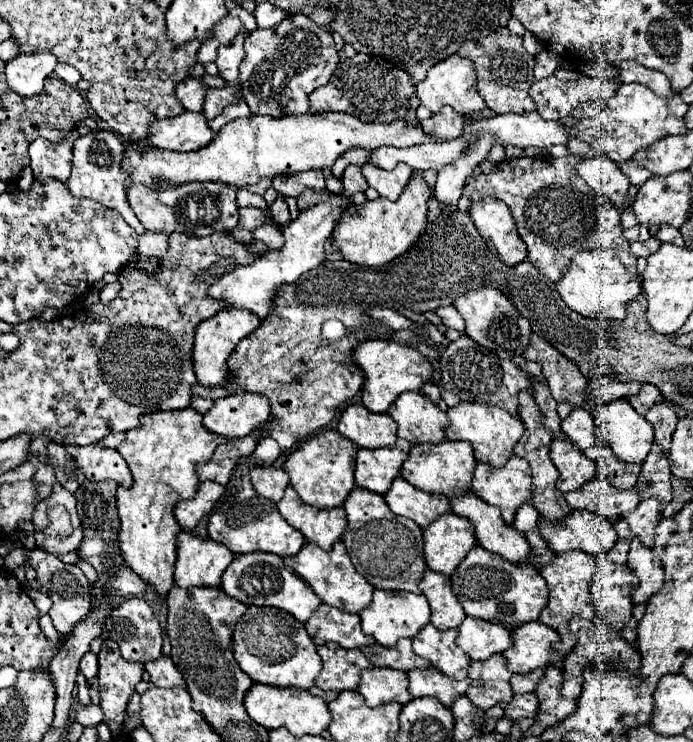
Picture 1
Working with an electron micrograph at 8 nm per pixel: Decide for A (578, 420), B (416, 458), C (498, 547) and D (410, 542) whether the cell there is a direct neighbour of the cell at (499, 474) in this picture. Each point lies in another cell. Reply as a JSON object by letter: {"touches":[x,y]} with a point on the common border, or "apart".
{"A":"apart","B":{"touches":[472,476]},"C":{"touches":[492,505]},"D":"apart"}

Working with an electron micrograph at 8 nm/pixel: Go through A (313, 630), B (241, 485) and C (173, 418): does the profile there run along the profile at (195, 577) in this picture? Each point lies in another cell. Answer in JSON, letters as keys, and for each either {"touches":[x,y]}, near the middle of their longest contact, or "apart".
{"A":"apart","B":{"touches":[223,544]},"C":{"touches":[176,557]}}

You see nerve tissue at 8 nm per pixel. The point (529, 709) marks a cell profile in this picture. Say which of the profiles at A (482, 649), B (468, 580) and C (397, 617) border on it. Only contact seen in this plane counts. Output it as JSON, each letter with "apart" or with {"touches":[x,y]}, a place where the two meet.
{"A":"apart","B":"apart","C":"apart"}

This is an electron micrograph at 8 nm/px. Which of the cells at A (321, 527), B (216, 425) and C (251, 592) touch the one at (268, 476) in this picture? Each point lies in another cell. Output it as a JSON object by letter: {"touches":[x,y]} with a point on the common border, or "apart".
{"A":{"touches":[283,494]},"B":"apart","C":"apart"}

